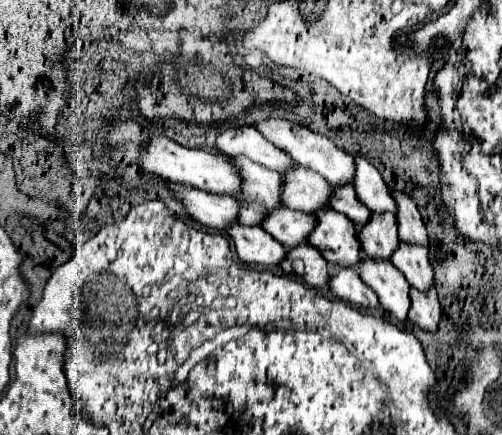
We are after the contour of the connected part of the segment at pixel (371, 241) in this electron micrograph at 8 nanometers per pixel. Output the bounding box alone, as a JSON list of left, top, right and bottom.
[359,213,399,259]

